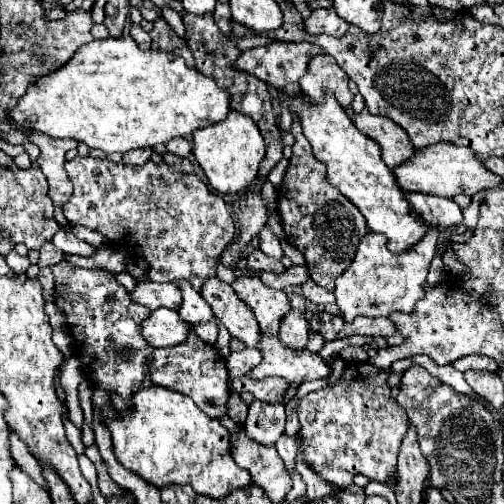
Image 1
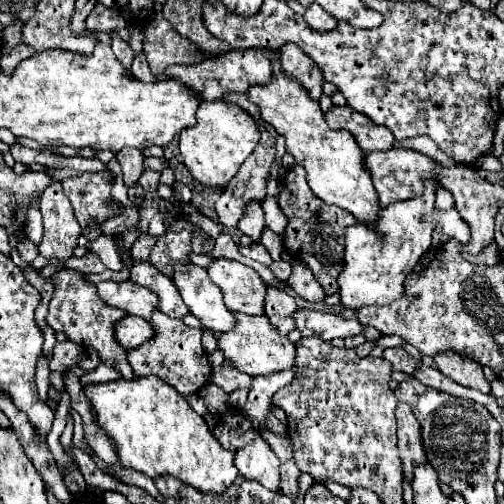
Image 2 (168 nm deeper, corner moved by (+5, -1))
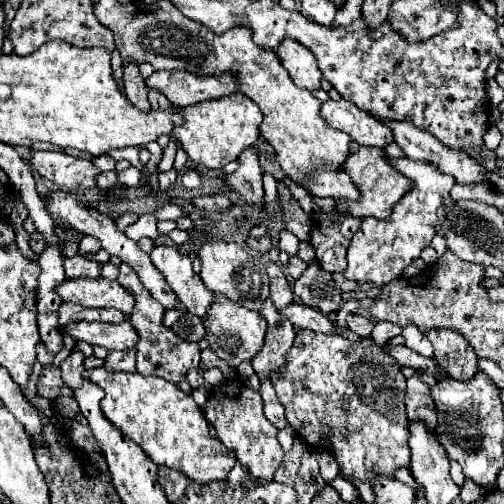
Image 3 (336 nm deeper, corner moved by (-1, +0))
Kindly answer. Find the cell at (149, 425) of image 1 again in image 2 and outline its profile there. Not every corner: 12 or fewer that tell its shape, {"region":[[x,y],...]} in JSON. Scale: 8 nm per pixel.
{"region":[[161,378],[85,386],[123,468],[219,494],[239,476]]}

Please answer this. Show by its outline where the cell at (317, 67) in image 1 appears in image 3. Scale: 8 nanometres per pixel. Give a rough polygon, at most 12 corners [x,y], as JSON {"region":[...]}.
{"region":[[295,39],[275,51],[301,89],[319,89],[315,55]]}

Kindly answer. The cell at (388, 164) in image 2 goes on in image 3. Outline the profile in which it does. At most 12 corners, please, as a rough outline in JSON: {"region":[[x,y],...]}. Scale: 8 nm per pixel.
{"region":[[359,147],[343,171],[359,201],[337,201],[341,215],[387,219],[411,181],[375,147]]}

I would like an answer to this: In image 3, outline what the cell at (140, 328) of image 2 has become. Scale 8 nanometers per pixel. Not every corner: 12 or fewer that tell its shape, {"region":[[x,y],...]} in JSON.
{"region":[[125,319],[113,323],[71,323],[59,327],[75,341],[127,351],[137,333]]}

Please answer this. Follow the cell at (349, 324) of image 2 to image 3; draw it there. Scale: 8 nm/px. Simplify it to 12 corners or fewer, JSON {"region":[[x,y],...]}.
{"region":[[293,301],[279,311],[293,325],[315,333],[333,333],[319,311]]}

